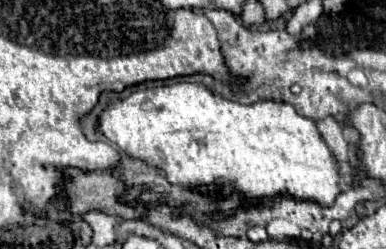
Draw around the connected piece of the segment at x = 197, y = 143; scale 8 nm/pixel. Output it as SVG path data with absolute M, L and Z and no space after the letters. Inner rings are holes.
M182 82L140 90L126 100L114 102L100 116L100 130L126 154L160 168L170 182L196 186L210 194L230 194L234 190L244 192L250 198L290 194L294 198L316 200L324 206L332 206L334 198L344 188L340 164L324 144L316 122L296 114L296 110L286 102L258 102L252 106L242 106L238 102L214 96L200 84Z

